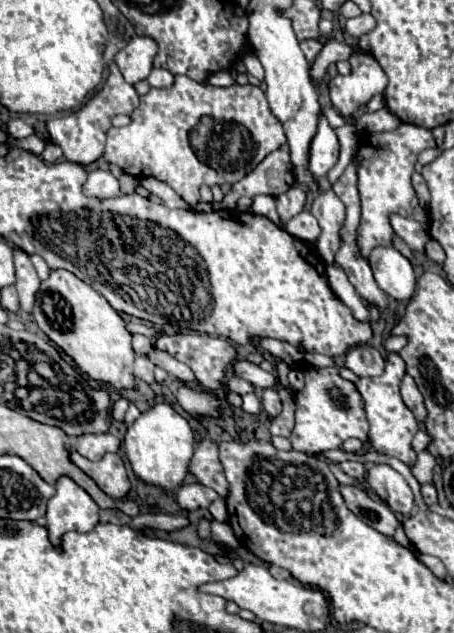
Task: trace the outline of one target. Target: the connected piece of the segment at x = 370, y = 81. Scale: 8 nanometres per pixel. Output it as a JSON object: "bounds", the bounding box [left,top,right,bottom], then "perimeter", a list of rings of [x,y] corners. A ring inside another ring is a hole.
{"bounds":[328,54,388,124],"perimeter":[[[368,54],[352,56],[350,64],[352,64],[352,74],[348,76],[338,74],[336,78],[330,80],[328,86],[334,108],[340,112],[340,116],[346,122],[356,124],[354,112],[366,106],[366,102],[372,96],[382,94],[386,90],[388,76],[380,68],[380,64]]]}

